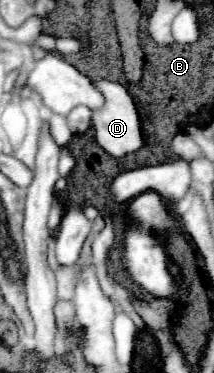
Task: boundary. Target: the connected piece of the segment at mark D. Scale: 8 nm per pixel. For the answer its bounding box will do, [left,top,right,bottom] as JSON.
[93,80,143,158]

